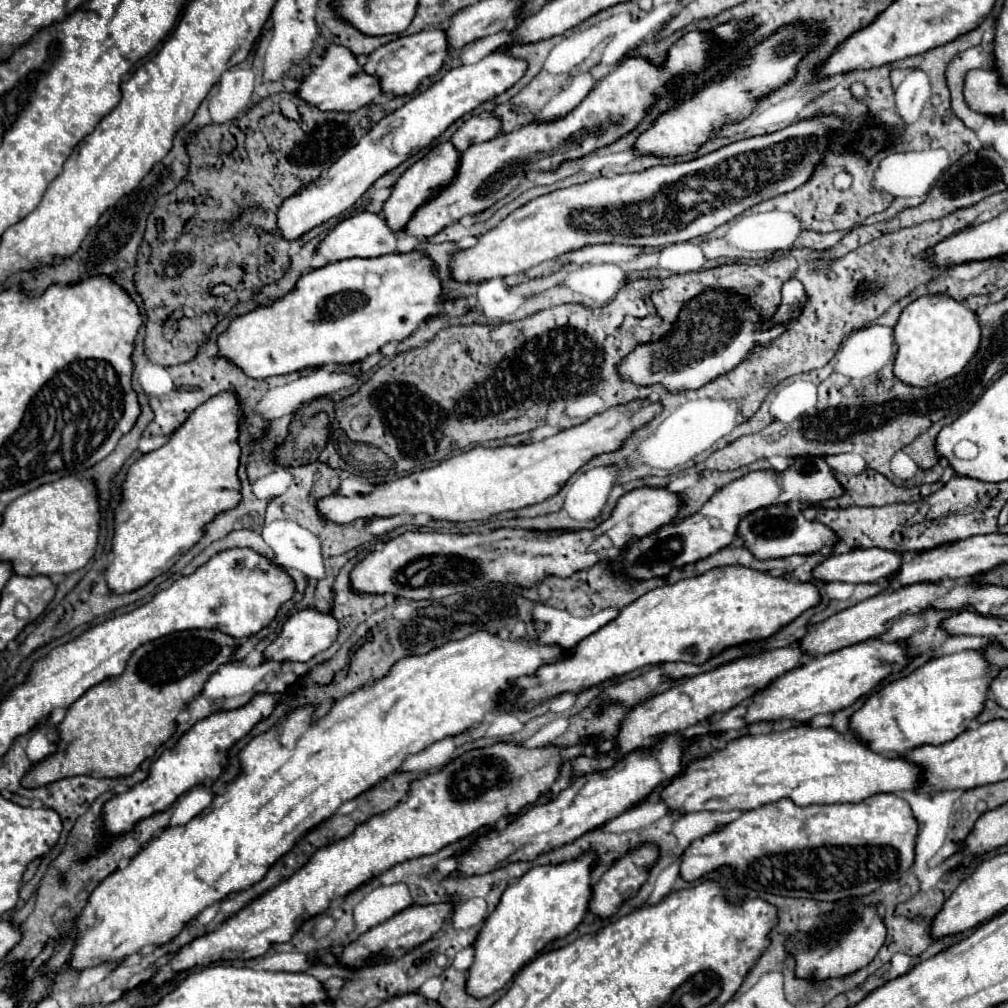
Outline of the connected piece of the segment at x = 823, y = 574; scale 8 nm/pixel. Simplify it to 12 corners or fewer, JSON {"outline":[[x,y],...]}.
{"outline":[[867,548],[825,558],[823,582],[875,582],[893,576],[899,552]]}

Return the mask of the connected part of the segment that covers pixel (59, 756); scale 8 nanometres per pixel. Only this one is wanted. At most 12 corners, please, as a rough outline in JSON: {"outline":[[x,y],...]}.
{"outline":[[219,630],[139,646],[69,706],[23,776],[133,774],[235,652]]}

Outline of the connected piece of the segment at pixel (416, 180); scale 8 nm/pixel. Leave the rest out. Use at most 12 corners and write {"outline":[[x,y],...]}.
{"outline":[[441,142],[403,172],[383,206],[393,232],[455,178],[461,152]]}

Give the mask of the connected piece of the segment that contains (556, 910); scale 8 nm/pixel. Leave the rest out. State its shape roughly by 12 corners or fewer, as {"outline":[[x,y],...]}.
{"outline":[[587,854],[535,866],[475,938],[467,994],[501,990],[581,924]]}

